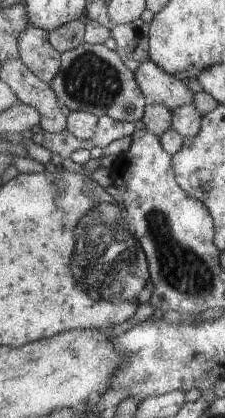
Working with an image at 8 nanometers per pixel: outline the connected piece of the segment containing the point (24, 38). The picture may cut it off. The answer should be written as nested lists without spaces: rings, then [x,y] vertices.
[[[29,25],[17,39],[19,59],[38,79],[51,83],[61,64],[61,53],[51,46],[49,32]]]

